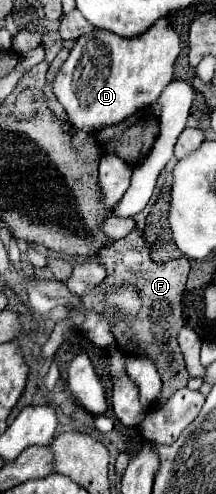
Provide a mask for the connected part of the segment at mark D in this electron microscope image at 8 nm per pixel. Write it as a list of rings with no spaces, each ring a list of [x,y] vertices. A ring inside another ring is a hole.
[[[166,18],[158,20],[150,32],[138,38],[120,38],[108,30],[80,36],[52,82],[72,130],[92,136],[106,126],[120,124],[142,106],[156,102],[174,78],[178,54],[180,38]]]

